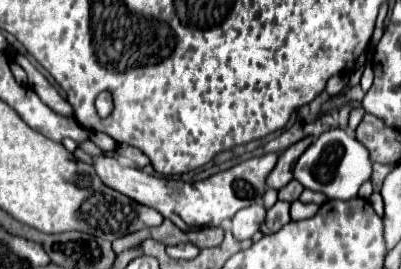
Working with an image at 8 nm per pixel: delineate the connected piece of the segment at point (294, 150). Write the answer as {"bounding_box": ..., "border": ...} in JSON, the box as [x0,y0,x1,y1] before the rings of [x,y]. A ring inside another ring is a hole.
{"bounding_box":[268,136,314,190],"border":[[[306,136],[304,140],[292,144],[288,150],[284,150],[278,156],[278,164],[274,166],[274,170],[268,176],[268,186],[274,190],[280,190],[282,186],[286,186],[292,178],[294,178],[294,164],[296,160],[302,156],[302,152],[314,142],[314,136]]]}

